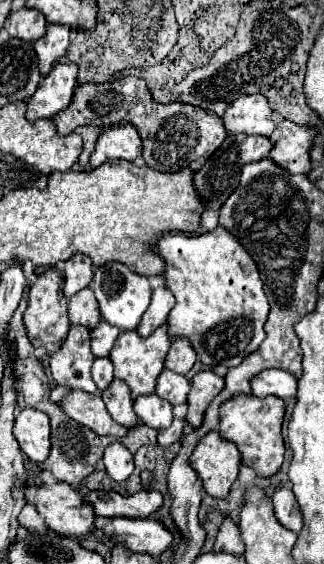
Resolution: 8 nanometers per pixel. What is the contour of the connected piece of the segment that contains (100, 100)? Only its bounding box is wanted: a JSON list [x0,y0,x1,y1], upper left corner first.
[53,76,227,172]

